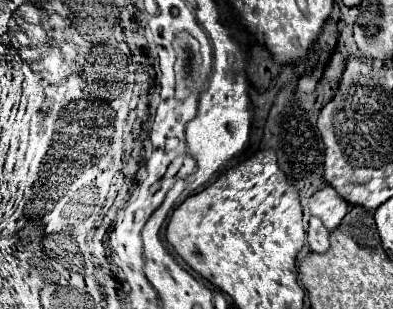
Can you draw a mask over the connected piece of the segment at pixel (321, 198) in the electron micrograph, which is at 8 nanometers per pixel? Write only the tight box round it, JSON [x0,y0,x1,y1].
[309,186,349,230]

